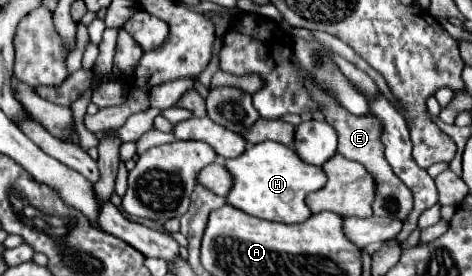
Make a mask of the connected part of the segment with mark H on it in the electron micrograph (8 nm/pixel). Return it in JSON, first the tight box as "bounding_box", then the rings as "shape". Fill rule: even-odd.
{"bounding_box":[224,143,326,223],"shape":[[[256,143],[240,157],[226,159],[224,167],[234,179],[226,201],[248,215],[278,223],[306,221],[312,215],[304,203],[306,195],[318,191],[326,183],[326,175],[320,167],[304,163],[290,147],[280,143]]]}

